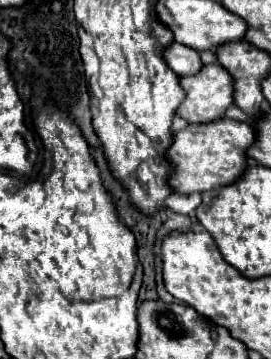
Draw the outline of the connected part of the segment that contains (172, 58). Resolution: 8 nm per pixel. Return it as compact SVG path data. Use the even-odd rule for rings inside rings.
M173 44L165 50L165 60L169 64L169 68L181 76L191 76L191 74L199 74L203 68L203 62L199 58L197 50L189 50L189 46L181 46L181 44Z

